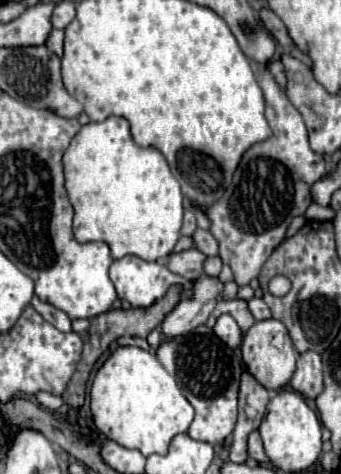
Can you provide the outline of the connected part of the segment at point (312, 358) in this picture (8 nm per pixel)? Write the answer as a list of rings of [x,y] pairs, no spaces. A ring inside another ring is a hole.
[[[309,350],[309,354],[297,356],[297,370],[291,378],[291,386],[311,400],[315,400],[323,392],[323,364],[317,352]]]

